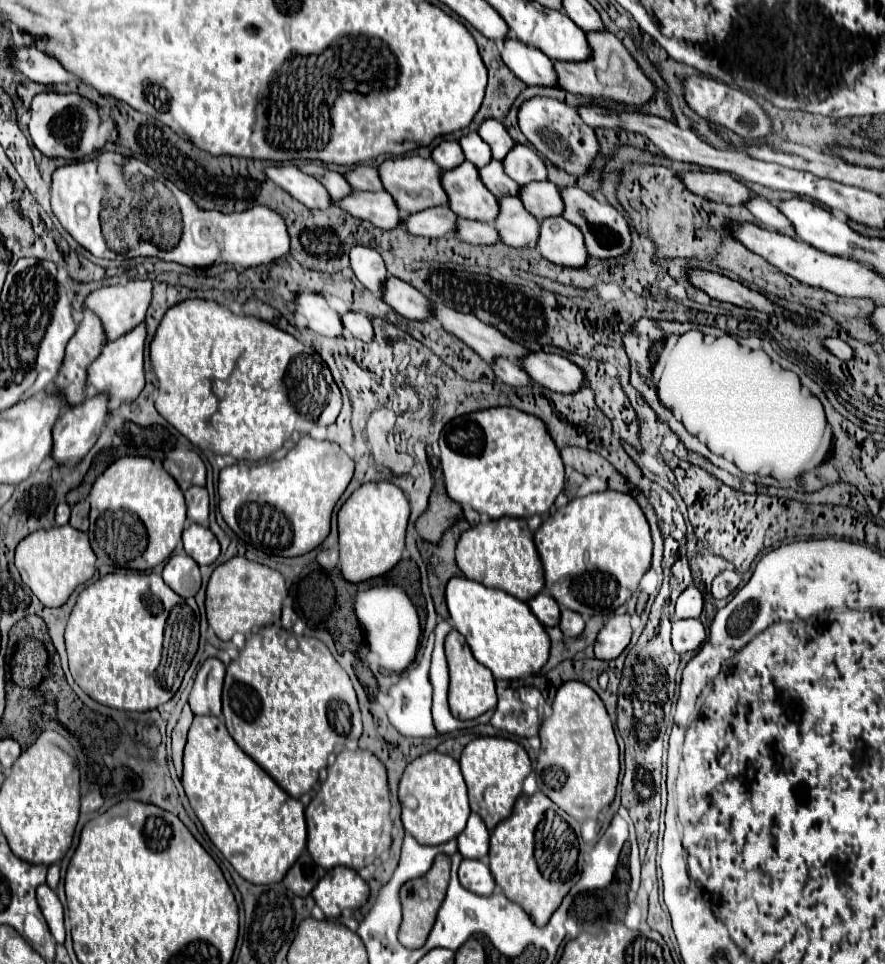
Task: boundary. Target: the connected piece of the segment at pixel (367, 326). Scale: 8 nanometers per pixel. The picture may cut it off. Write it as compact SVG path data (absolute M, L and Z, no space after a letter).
M347 313L347 315L343 315L343 325L353 337L357 337L357 339L361 339L365 343L373 341L373 323L371 323L371 319L367 315Z

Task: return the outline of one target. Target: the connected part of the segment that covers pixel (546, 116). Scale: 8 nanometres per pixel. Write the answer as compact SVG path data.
M533 97L523 101L523 105L517 111L517 123L527 141L533 143L535 149L543 157L547 157L555 167L565 169L567 173L583 175L595 159L595 155L599 153L599 143L593 133L593 127L585 125L573 107L557 99Z

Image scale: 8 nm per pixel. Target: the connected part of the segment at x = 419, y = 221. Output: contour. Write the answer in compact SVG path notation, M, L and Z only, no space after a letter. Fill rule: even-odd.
M429 207L419 213L403 217L401 225L411 233L419 237L451 237L455 233L457 215L449 207Z

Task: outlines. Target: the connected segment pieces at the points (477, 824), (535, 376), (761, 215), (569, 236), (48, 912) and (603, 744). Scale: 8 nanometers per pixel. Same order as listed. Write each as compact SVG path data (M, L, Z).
M471 813L467 827L457 837L457 845L459 845L459 853L467 859L481 859L481 857L487 855L489 831L487 831L487 827L485 827L485 823L481 821L479 815Z
M529 353L517 363L527 371L527 375L535 383L551 391L559 391L559 393L571 391L573 393L583 387L583 371L561 355Z
M753 195L753 199L747 199L747 203L743 203L757 219L757 223L765 229L775 229L779 233L785 233L785 235L793 235L793 229L791 229L791 223L777 211L775 205L771 205L767 199L759 197L759 195Z
M563 217L541 221L537 247L545 259L563 267L583 267L589 257L581 231Z
M39 885L37 887L37 903L39 909L47 921L47 927L57 943L65 941L65 927L63 927L63 905L55 891L49 885Z
M581 681L563 683L555 695L553 713L545 717L539 727L539 739L541 749L537 753L537 771L535 771L539 791L543 791L553 803L557 803L565 813L569 813L577 821L597 819L599 811L613 801L619 777L619 747L615 741L611 719L599 695Z

